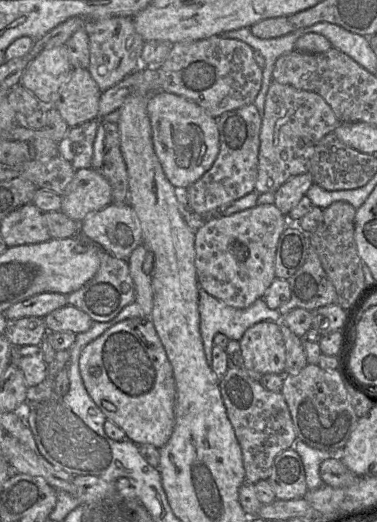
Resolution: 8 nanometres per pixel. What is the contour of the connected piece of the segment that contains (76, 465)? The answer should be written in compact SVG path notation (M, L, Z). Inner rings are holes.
M133 302L123 308L123 310L112 320L108 322L94 321L92 327L88 331L76 334L75 342L68 349L70 353L70 361L67 365L69 371L69 390L67 394L60 396L54 391L54 379L46 378L46 380L40 385L36 387L29 387L27 401L28 414L26 423L33 433L40 453L55 468L63 470L73 476L92 475L100 477L105 481L115 483L118 478L126 477L126 475L128 474L128 471L118 469L116 461L118 461L119 459L128 458L128 460L131 460L129 461L131 465L137 466L135 463L133 463L133 459L140 458L136 450L136 447L138 447L138 445L127 438L122 441L113 440L105 433L104 423L106 421L106 416L91 399L84 386L79 369L79 359L84 347L101 336L106 330L125 319L138 318L141 316L142 312L140 306L138 305L138 303Z

